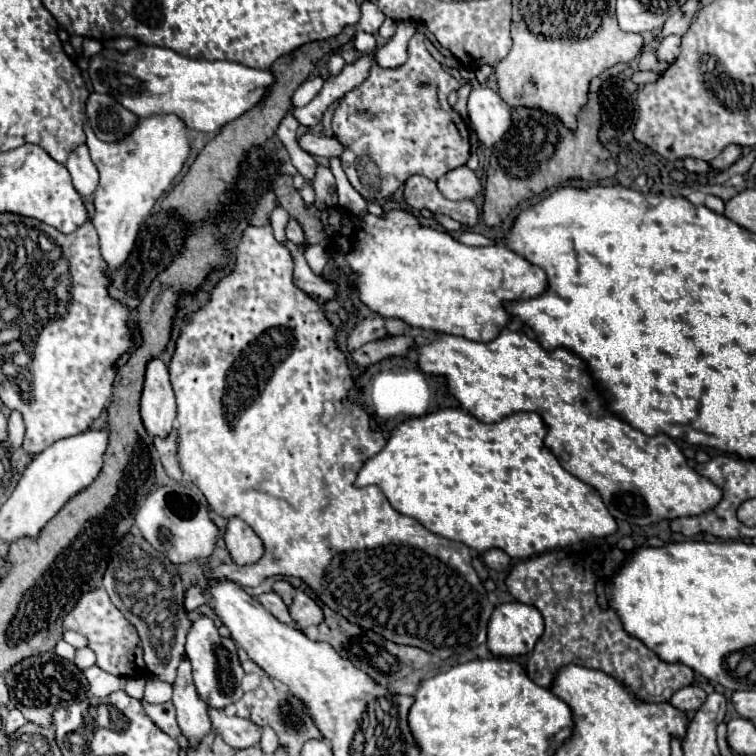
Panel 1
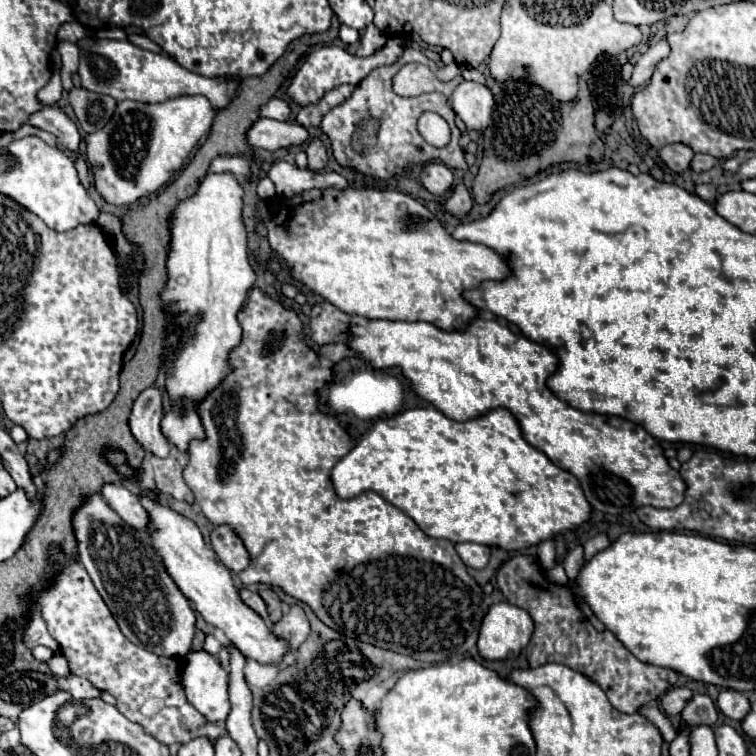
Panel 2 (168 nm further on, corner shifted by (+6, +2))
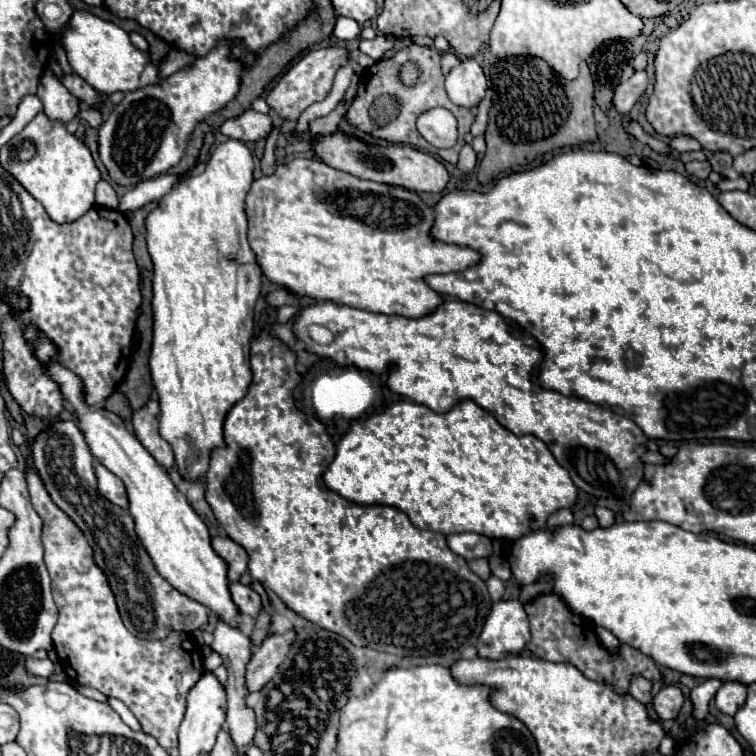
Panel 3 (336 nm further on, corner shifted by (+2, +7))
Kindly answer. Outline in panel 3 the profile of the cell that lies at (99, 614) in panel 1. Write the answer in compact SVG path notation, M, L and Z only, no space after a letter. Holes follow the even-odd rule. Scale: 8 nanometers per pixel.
M33 469L27 473L27 485L33 507L43 519L45 565L59 609L53 645L63 671L77 685L93 687L107 697L121 699L139 719L143 733L155 737L163 749L175 747L179 723L185 715L185 697L191 683L197 683L205 673L203 653L199 653L197 641L183 631L171 631L159 641L131 635L121 621L115 595L105 573L97 567L93 547L87 543L83 531L51 501Z

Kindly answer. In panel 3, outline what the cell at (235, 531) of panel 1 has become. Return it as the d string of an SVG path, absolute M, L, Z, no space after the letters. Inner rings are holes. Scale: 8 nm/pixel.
M215 537L211 541L215 553L225 559L227 563L227 577L229 581L237 581L245 571L247 571L247 553L241 545L237 545L235 541L231 541L229 537Z

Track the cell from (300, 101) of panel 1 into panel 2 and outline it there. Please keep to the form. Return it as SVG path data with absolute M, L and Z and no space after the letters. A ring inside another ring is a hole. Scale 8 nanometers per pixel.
M271 98L261 108L263 118L273 118L273 120L281 120L281 122L287 122L291 118L291 112L293 112L291 104L287 100L281 100L281 98Z

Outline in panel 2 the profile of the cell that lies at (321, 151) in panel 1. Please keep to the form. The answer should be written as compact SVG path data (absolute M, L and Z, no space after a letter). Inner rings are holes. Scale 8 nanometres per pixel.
M259 118L247 132L247 140L253 148L279 150L279 148L297 148L309 142L309 132L301 124L279 122L269 118Z

